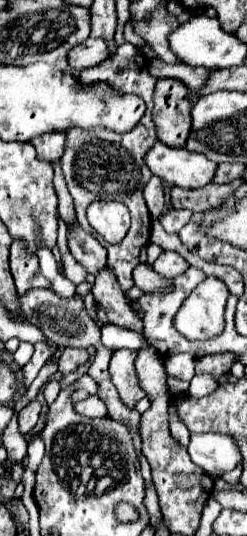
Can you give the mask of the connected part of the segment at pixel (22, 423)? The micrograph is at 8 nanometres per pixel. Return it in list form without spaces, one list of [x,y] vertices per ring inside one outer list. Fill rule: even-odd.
[[[31,401],[29,405],[25,405],[19,415],[17,415],[17,423],[19,423],[19,433],[31,433],[31,429],[37,425],[37,419],[39,419],[39,411],[41,411],[41,405],[37,401]]]

